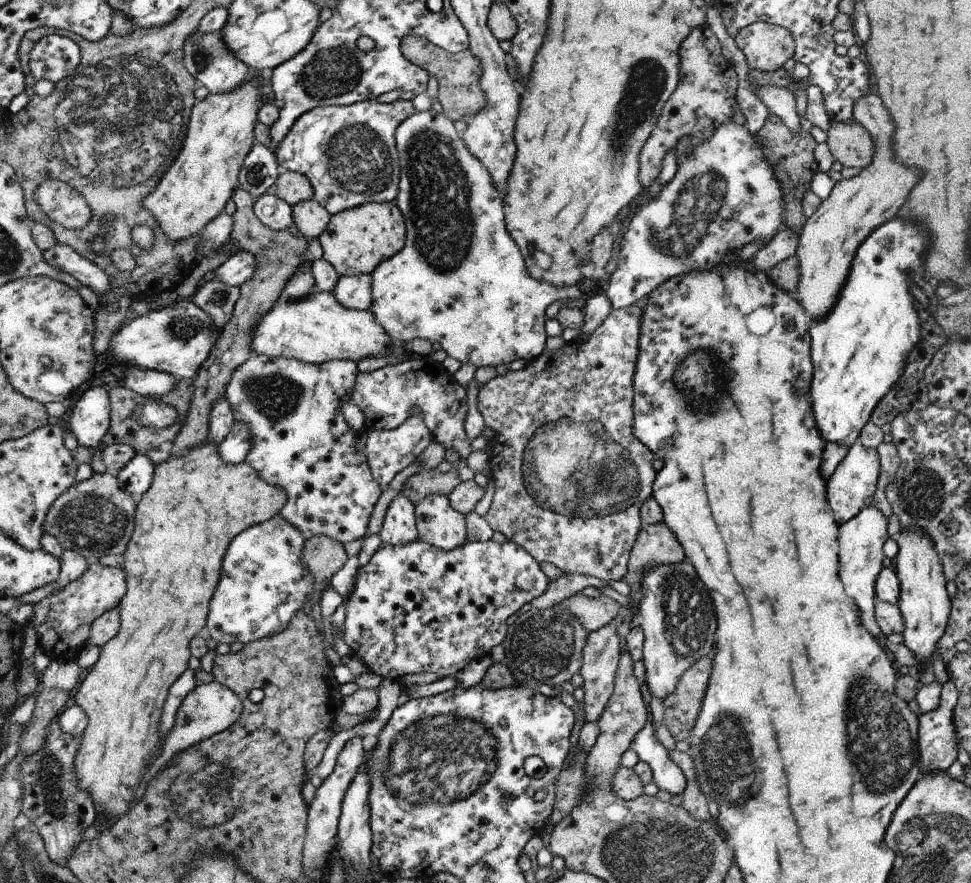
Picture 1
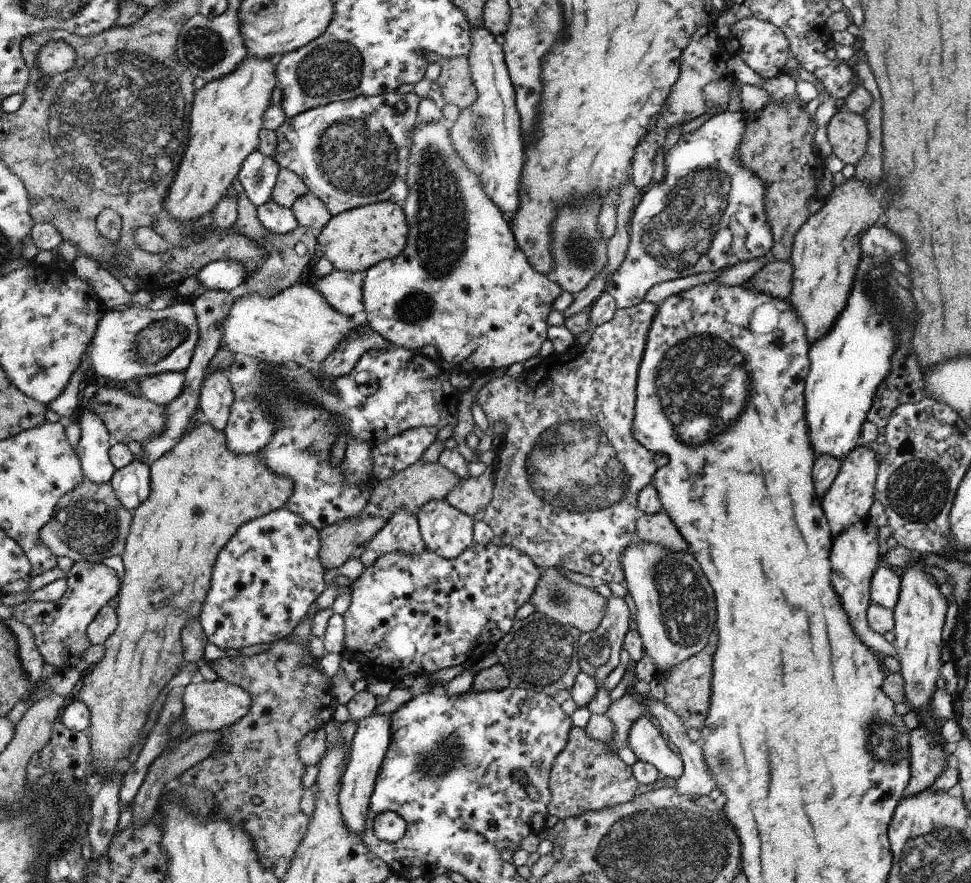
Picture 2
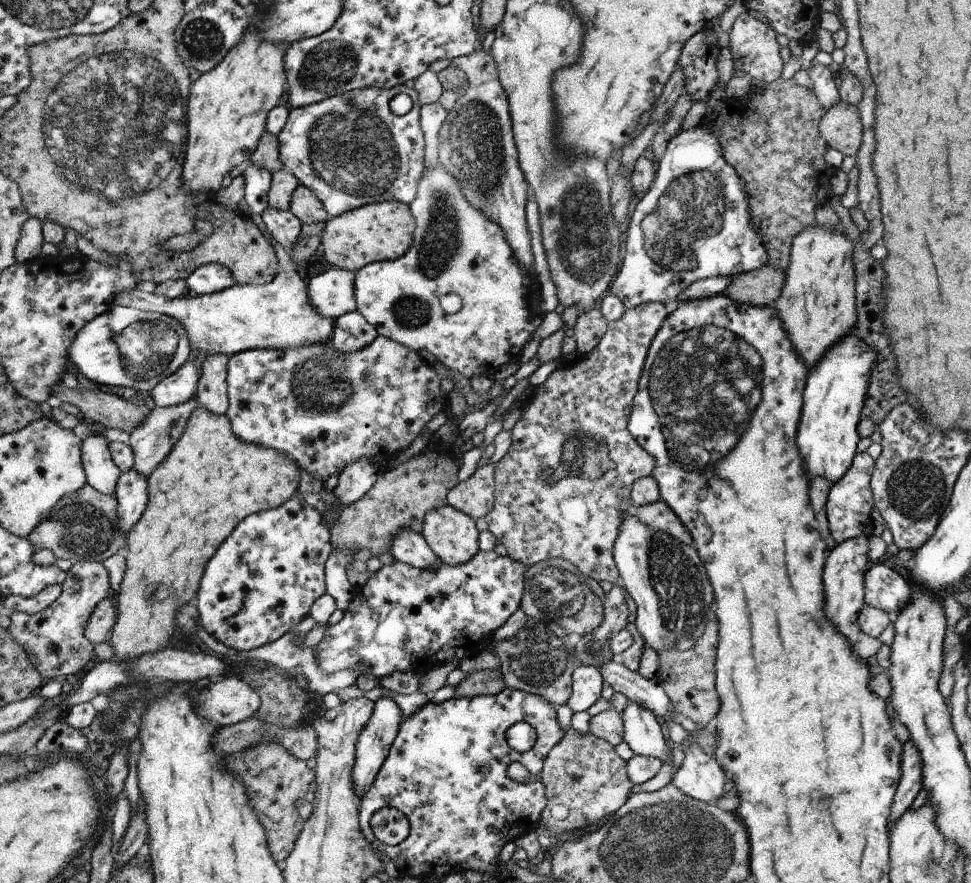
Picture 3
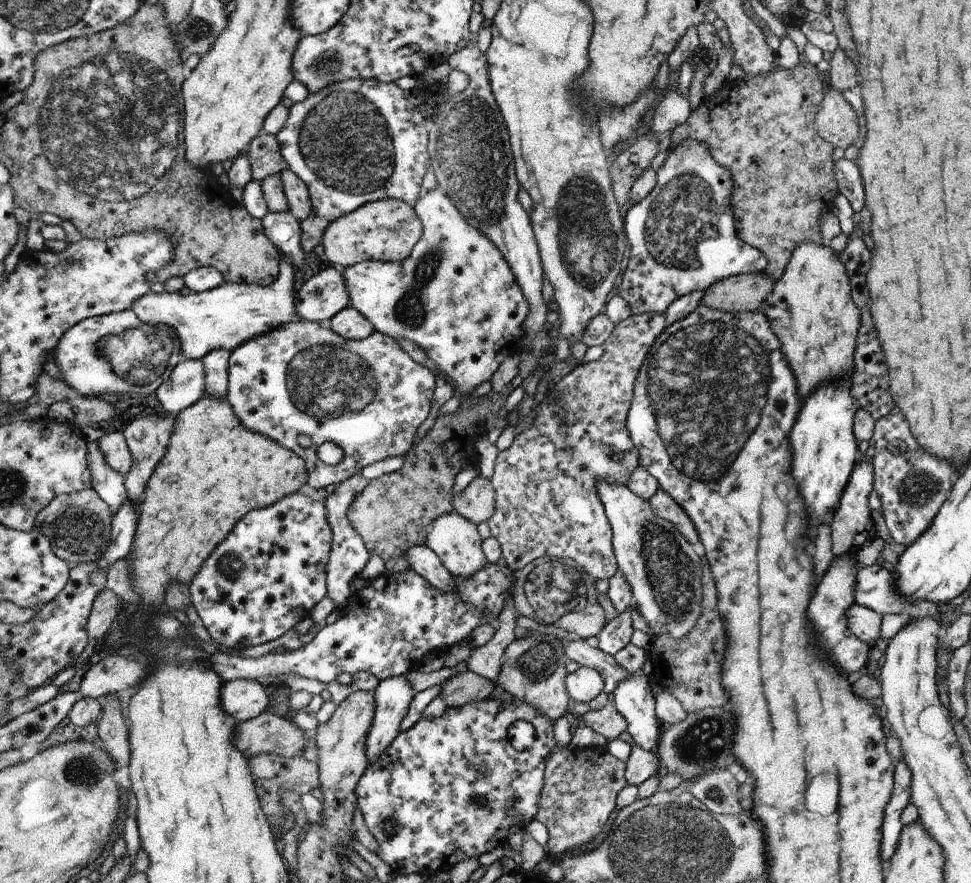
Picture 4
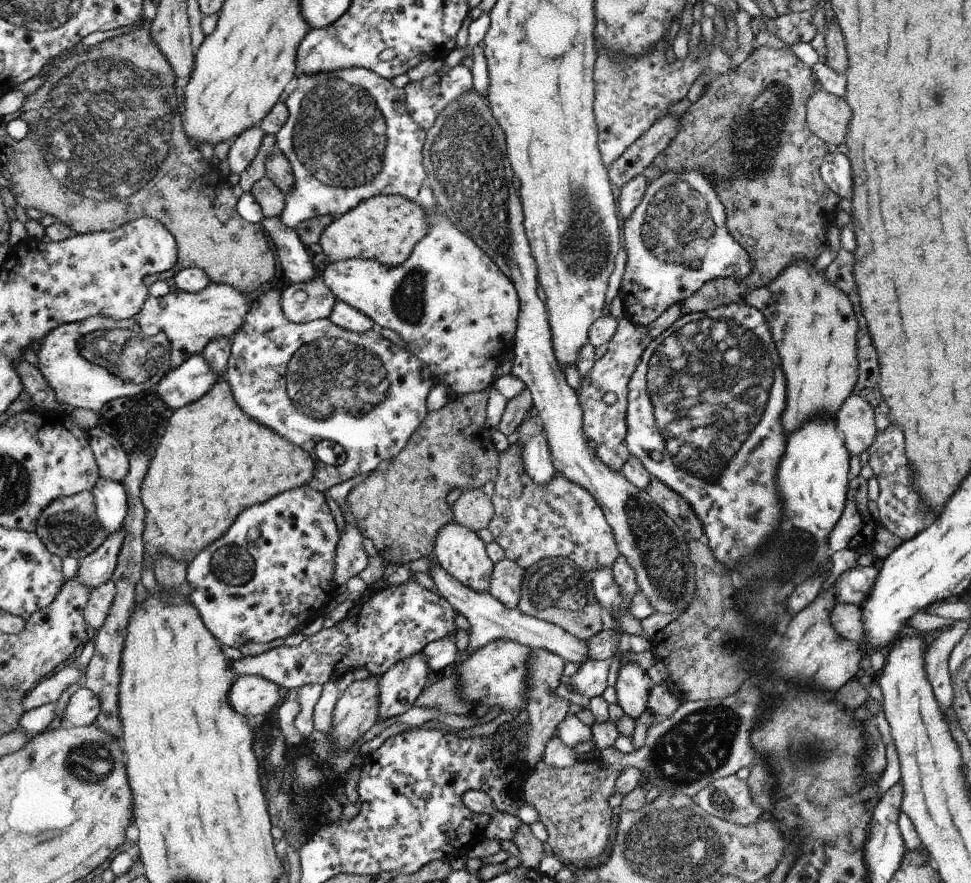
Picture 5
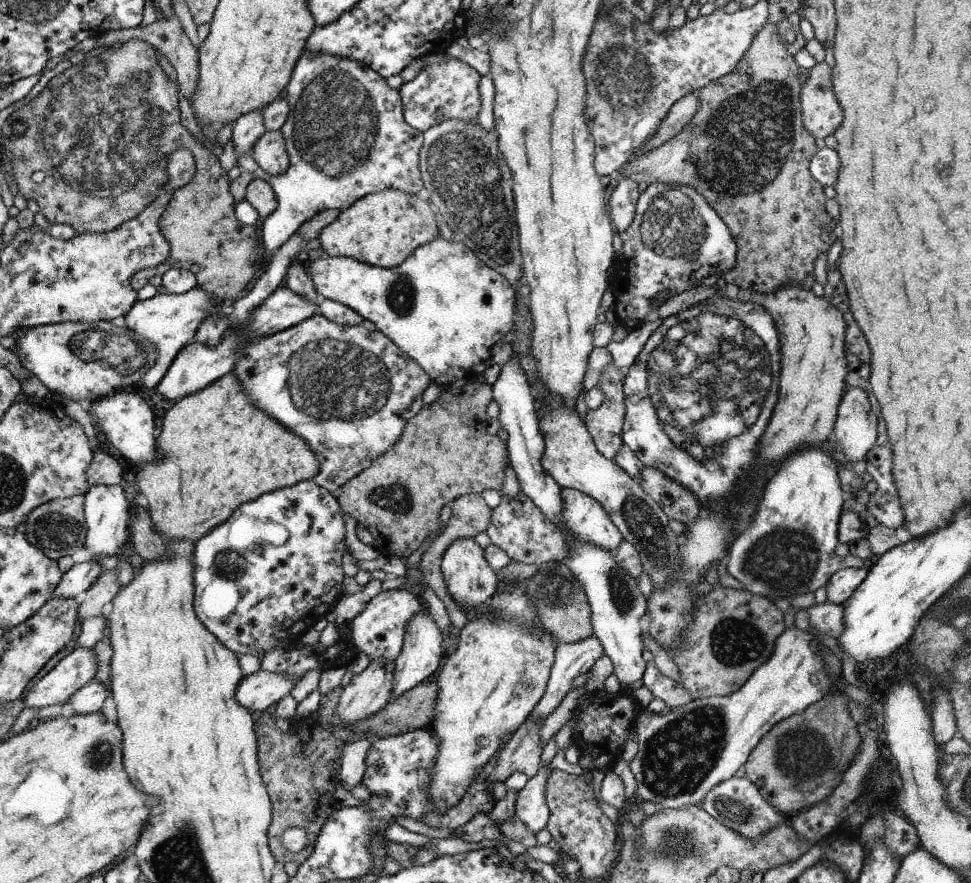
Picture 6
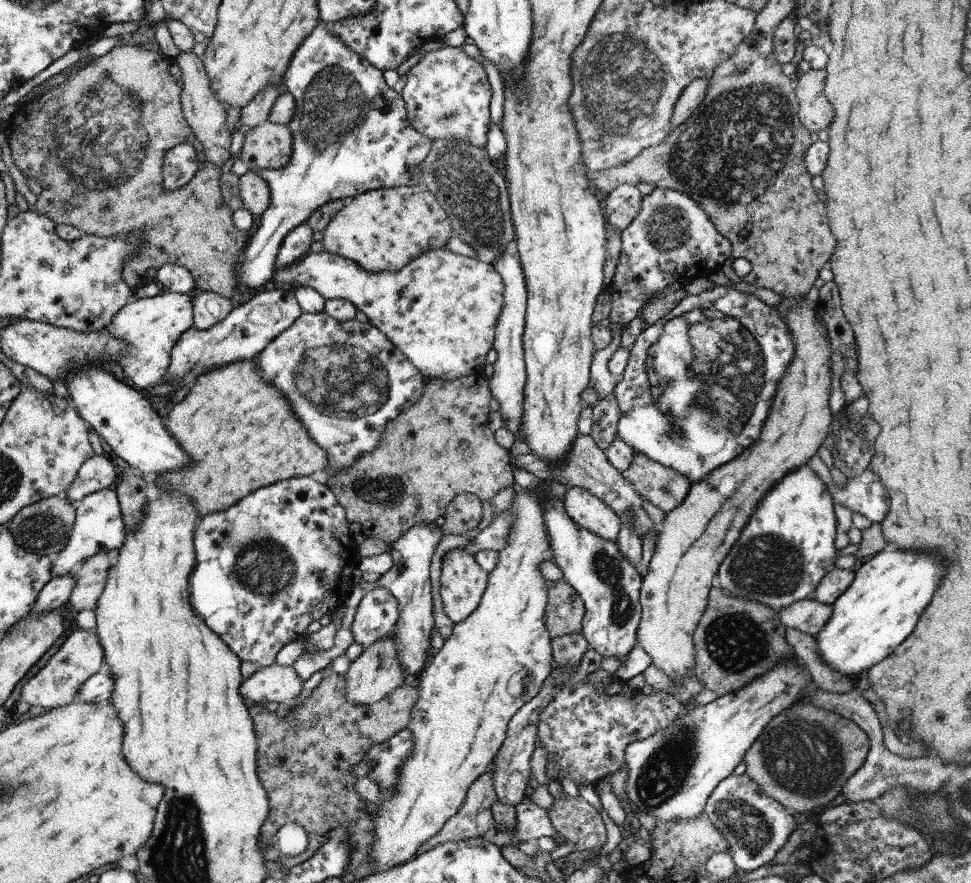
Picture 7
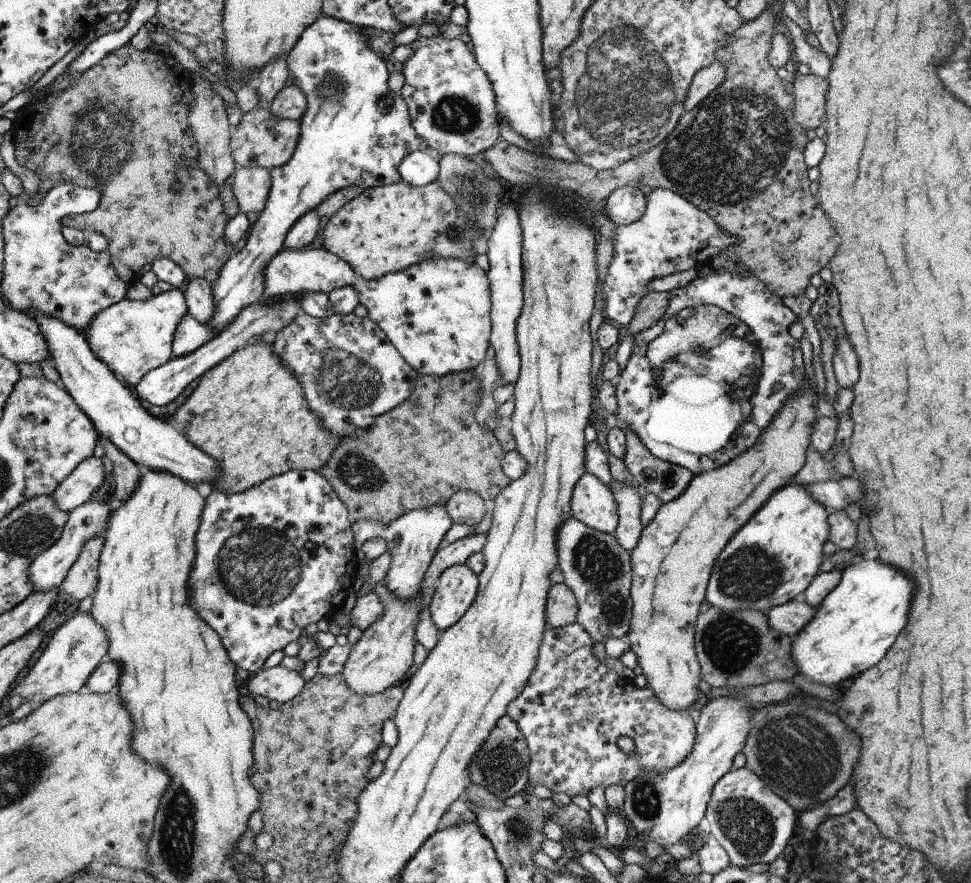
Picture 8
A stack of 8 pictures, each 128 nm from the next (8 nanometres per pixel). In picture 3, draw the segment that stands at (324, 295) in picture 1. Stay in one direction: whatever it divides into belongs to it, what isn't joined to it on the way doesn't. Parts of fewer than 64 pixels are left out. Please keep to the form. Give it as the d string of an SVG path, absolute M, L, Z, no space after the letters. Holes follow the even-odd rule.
M250 214L249 218L260 228L260 231L268 241L271 242L275 249L275 254L279 260L280 270L278 276L272 283L264 285L238 285L235 283L231 288L222 290L218 293L210 295L186 294L181 298L165 298L164 296L152 293L141 292L138 289L125 291L117 295L114 304L122 307L131 307L143 312L159 313L174 318L177 322L183 324L183 328L187 332L187 338L190 340L191 354L190 358L196 358L201 353L217 354L223 353L228 357L250 351L253 349L292 349L313 343L326 343L330 341L332 336L334 319L324 317L311 306L310 295L304 280L300 273L302 270L297 268L293 258L286 248L282 247L272 239L272 235L266 229L266 225L259 214Z

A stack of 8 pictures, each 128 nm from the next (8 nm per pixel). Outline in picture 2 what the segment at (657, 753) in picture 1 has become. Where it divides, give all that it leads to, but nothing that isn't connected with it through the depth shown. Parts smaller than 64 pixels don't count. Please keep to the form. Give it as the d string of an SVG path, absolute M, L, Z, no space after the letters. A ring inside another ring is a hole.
M646 713L632 724L628 734L627 745L632 749L638 761L644 761L656 766L660 778L682 778L683 760L681 755L674 753L668 742L662 737L654 719Z

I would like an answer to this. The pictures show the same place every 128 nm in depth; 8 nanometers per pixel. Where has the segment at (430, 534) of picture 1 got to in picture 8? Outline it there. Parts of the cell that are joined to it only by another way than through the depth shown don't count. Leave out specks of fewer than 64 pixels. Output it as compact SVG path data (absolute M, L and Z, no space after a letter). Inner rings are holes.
M456 564L442 572L430 603L432 622L440 632L456 624L472 606L478 592L478 577L466 564Z

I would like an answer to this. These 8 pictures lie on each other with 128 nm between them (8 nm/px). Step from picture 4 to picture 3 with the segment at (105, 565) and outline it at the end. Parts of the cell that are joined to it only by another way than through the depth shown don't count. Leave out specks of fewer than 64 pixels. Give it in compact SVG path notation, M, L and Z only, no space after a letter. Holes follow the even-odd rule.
M133 468L121 474L114 495L118 500L118 526L121 536L126 537L129 534L147 509L147 503L150 501L147 487L147 478Z

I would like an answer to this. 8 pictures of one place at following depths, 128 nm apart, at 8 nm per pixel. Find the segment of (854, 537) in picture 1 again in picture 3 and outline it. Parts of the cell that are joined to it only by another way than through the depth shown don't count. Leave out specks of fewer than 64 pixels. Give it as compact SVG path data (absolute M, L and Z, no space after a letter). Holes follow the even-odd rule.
M869 534L861 535L859 538L846 540L842 545L838 544L828 552L827 560L823 569L824 586L824 614L834 629L843 635L855 656L867 662L868 658L876 655L883 644L878 640L864 635L857 626L859 611L865 606L864 576L873 566L867 556L869 550Z

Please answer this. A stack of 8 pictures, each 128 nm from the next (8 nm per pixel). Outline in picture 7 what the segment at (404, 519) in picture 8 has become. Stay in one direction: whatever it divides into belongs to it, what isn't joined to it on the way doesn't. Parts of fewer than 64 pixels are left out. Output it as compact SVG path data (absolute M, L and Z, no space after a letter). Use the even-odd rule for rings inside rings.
M416 524L414 528L410 528L410 532L404 532L398 538L398 542L389 549L392 562L394 562L392 568L377 581L380 587L389 590L398 600L400 616L395 624L393 639L398 658L401 660L400 664L406 675L421 673L428 664L428 650L432 649L430 636L434 632L434 617L432 616L434 606L430 584L430 564L432 564L432 554L440 542L441 535L441 528L429 526L429 524Z

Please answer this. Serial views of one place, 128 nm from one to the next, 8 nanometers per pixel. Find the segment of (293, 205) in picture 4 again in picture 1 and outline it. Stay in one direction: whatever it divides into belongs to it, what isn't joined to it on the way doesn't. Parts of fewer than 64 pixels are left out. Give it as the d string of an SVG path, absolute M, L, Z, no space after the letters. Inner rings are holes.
M314 199L294 207L295 227L308 240L324 233L330 225L331 216L327 208Z

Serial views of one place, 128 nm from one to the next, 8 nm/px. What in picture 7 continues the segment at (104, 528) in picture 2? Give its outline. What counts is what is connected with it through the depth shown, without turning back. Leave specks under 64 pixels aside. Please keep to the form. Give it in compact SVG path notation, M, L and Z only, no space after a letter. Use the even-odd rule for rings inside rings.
M63 496L48 497L22 509L6 527L15 536L15 542L24 550L52 558L60 554L64 546L68 546L77 516L76 505Z

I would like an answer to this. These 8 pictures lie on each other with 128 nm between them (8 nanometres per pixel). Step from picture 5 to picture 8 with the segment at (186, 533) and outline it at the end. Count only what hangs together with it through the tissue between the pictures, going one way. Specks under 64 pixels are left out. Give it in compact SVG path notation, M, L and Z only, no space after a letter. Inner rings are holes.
M261 338L248 343L206 371L196 389L178 408L174 422L185 426L185 436L204 454L216 462L224 462L224 478L220 478L214 490L226 490L226 494L246 492L253 486L290 470L319 471L327 465L332 453L342 443L338 434L328 432L320 424L320 420L308 408L302 386L294 372L286 368L276 354L272 354L272 345L262 342Z

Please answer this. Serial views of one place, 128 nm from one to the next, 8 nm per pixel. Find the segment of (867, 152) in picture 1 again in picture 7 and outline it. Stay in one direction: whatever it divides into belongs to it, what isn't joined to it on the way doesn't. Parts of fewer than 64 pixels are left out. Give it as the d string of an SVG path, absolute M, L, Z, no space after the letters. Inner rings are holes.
M811 69L795 76L794 87L800 106L798 118L811 133L824 130L834 118L830 101L825 96L826 75L825 69Z

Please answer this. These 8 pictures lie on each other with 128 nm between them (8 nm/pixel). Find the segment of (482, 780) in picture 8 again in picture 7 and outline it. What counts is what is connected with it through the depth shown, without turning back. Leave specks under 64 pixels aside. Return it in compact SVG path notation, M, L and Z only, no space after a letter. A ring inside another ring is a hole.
M552 672L548 678L544 680L540 692L532 699L529 700L520 710L512 716L510 724L508 724L508 732L506 732L506 740L502 742L496 758L492 760L492 764L488 766L488 770L494 770L492 780L494 780L494 792L498 796L498 801L508 806L516 806L520 804L525 796L528 794L529 789L532 788L533 779L530 770L530 756L534 752L535 744L538 734L538 720L540 720L540 712L552 702L554 694L556 694L556 686L560 686L560 680L568 678L568 674L564 672Z

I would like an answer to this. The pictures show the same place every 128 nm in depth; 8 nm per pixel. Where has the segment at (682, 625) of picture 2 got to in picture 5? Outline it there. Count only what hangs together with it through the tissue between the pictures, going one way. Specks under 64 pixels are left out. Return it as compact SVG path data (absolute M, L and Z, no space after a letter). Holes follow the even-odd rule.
M474 90L468 92L464 97L461 97L458 101L452 102L439 116L435 121L434 126L426 131L426 137L424 142L424 147L422 150L423 157L423 166L425 172L427 173L427 182L432 188L434 193L434 198L438 204L438 209L442 212L448 219L449 222L460 232L462 232L468 239L471 239L476 243L479 248L496 264L496 267L507 277L510 278L512 285L515 287L517 296L519 297L519 314L517 319L517 330L515 333L513 350L514 350L514 362L511 368L512 375L516 378L520 378L521 382L524 382L524 385L527 387L527 390L531 393L531 398L533 401L533 407L538 411L538 418L540 419L540 424L543 426L543 430L547 439L547 444L549 445L549 452L551 455L551 462L556 470L558 475L561 475L563 478L566 478L569 482L574 482L576 485L579 485L582 489L585 489L593 498L596 500L596 503L599 504L602 513L605 514L608 525L612 528L620 555L623 555L626 558L626 561L632 569L636 572L637 575L637 584L639 587L638 591L641 591L644 595L647 596L649 602L652 604L655 613L682 613L686 610L686 607L692 602L692 594L694 594L695 586L695 567L694 564L690 561L689 546L688 546L688 537L686 533L682 531L669 517L667 517L666 512L661 510L655 503L653 503L652 498L647 494L645 490L639 490L634 484L631 484L620 472L620 470L614 470L607 466L596 454L595 450L590 446L590 442L583 430L583 411L577 396L577 392L567 384L566 376L562 369L558 367L557 361L555 360L555 355L553 352L553 345L551 342L551 331L548 323L548 314L545 310L545 305L542 300L538 297L536 289L538 288L537 280L537 265L534 261L534 258L531 256L531 247L529 246L525 229L523 226L524 216L523 209L521 206L521 200L516 194L516 188L512 184L512 178L514 178L513 169L508 160L506 152L504 152L507 147L505 142L505 135L502 131L502 128L497 124L497 121L493 118L491 109L488 106L488 101L482 99Z

